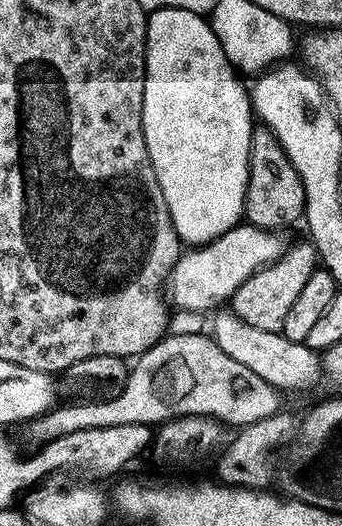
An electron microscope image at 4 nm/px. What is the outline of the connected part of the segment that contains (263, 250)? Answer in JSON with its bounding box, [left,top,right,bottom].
[168,223,284,311]

